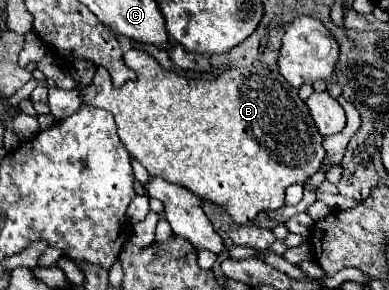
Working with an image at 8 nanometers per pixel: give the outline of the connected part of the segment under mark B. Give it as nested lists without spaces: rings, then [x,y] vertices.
[[[28,31],[24,39],[26,43],[20,51],[22,67],[26,67],[28,63],[36,63],[36,67],[48,79],[56,81],[60,89],[80,89],[86,105],[106,109],[114,115],[120,141],[124,143],[128,153],[136,157],[142,167],[146,167],[150,175],[182,185],[204,201],[222,205],[236,223],[244,225],[252,221],[260,211],[280,209],[286,199],[286,189],[294,183],[304,185],[314,173],[318,173],[322,159],[326,157],[326,149],[322,145],[324,137],[318,133],[306,103],[298,97],[298,89],[286,83],[280,73],[260,71],[250,65],[236,69],[232,67],[214,81],[194,81],[174,71],[162,69],[150,53],[142,49],[130,49],[124,53],[124,61],[130,69],[136,71],[134,81],[126,81],[124,85],[116,87],[108,71],[104,67],[98,67],[88,87],[77,87],[77,82],[70,74],[64,73],[52,63],[50,47],[36,39],[34,31]]]

